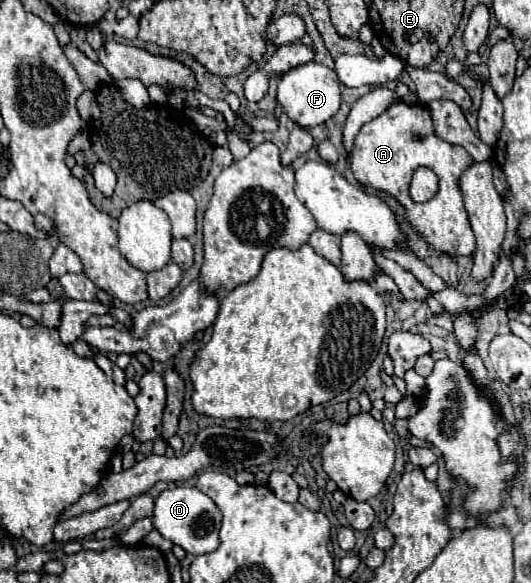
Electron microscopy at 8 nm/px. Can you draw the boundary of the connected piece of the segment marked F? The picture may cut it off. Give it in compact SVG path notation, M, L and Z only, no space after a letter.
M308 62L288 70L278 84L278 102L284 106L284 112L302 128L318 126L332 118L340 108L340 82L332 68L320 62Z

